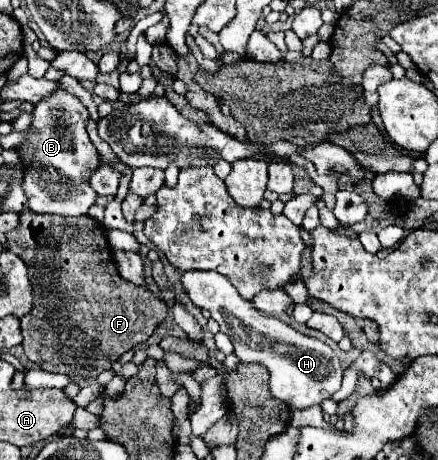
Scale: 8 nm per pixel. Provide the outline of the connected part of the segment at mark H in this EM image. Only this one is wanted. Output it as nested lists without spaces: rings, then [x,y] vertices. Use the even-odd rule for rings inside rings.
[[[184,271],[182,285],[190,301],[200,309],[208,309],[212,319],[220,325],[220,331],[232,339],[234,353],[240,361],[260,363],[270,371],[270,391],[290,409],[322,405],[326,397],[332,397],[340,389],[342,367],[332,347],[320,339],[298,333],[276,317],[262,315],[250,305],[250,301],[240,297],[224,275],[216,271]]]

